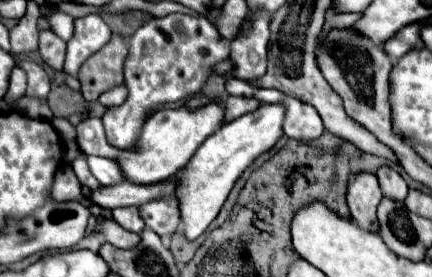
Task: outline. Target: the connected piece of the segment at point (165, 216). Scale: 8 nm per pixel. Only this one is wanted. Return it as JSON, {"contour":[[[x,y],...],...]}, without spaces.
{"contour":[[[173,196],[157,198],[139,206],[139,214],[147,224],[147,228],[151,228],[159,236],[175,234],[181,224],[181,216],[177,212],[177,200]]]}

